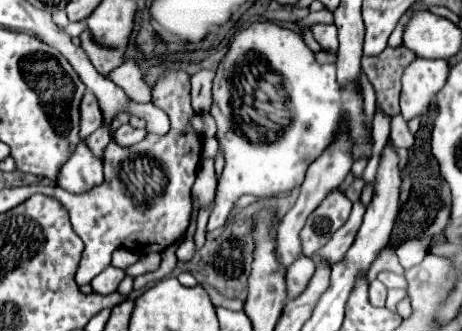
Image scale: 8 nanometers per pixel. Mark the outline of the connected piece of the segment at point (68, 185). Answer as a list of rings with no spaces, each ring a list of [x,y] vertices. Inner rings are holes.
[[[82,141],[58,173],[58,185],[70,193],[84,193],[104,183],[102,161],[96,159]]]

